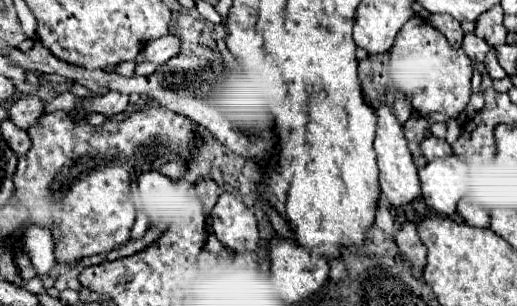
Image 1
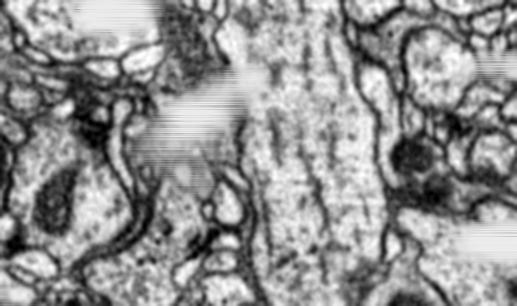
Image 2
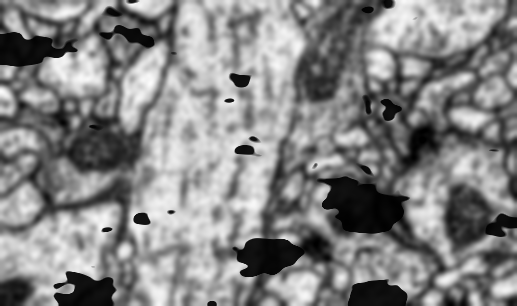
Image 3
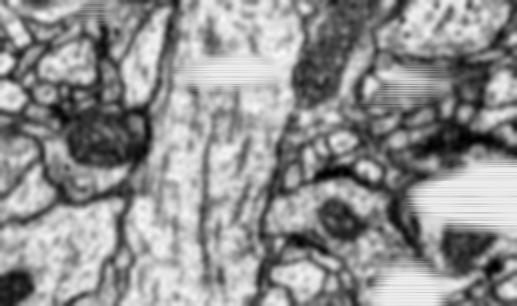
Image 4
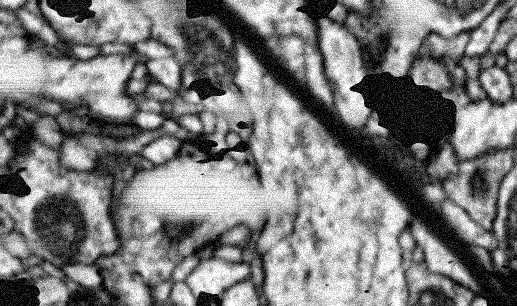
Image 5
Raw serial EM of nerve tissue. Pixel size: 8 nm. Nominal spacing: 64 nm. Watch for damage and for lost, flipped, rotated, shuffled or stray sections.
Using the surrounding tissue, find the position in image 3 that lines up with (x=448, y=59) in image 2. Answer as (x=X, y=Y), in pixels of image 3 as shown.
(x=70, y=61)

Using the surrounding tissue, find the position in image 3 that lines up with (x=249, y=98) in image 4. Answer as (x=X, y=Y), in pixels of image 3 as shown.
(x=250, y=101)

